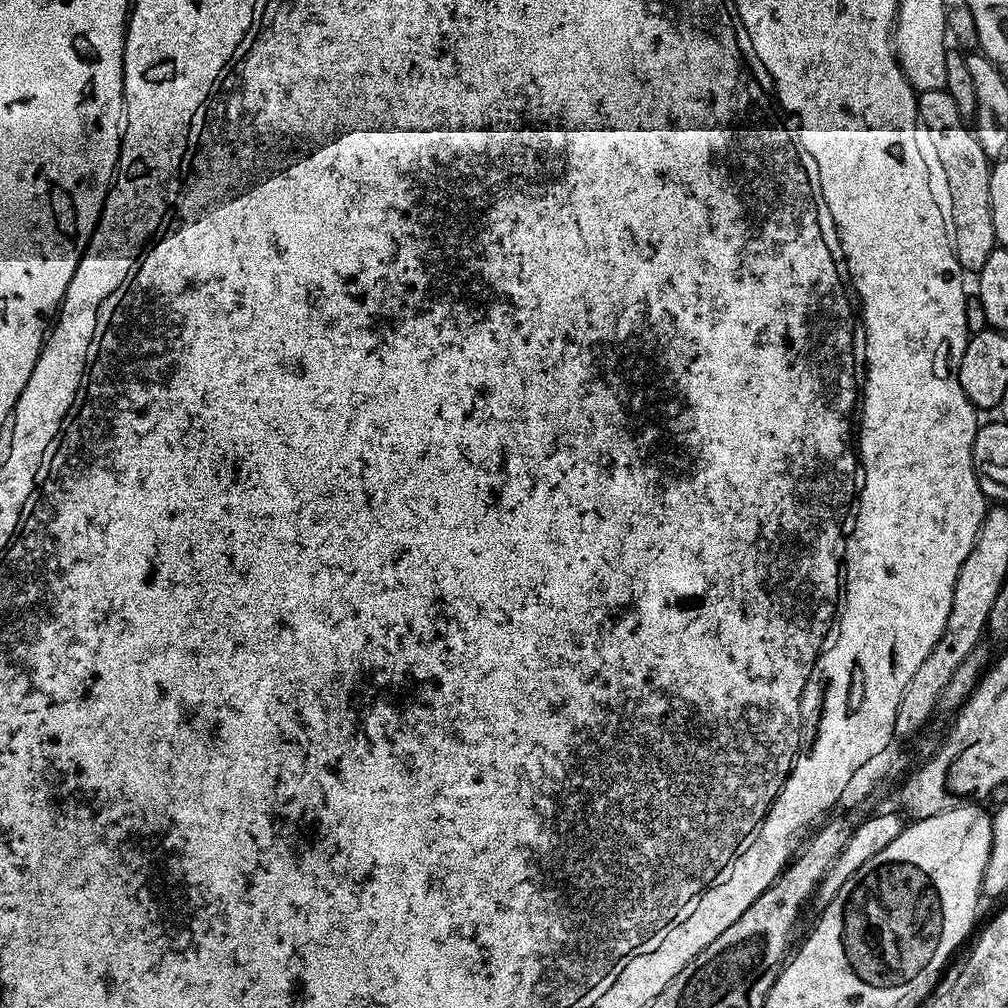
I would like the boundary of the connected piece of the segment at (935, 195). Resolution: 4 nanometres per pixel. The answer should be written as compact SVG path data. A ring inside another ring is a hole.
M946 90L921 92L916 101L918 113L918 140L932 151L930 186L932 199L938 202L942 222L948 231L950 247L961 269L979 271L986 266L986 258L998 247L994 238L994 222L990 210L990 161L976 141L976 133L958 114L954 98Z

